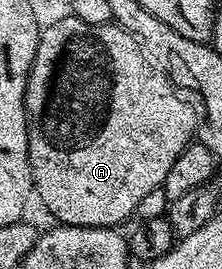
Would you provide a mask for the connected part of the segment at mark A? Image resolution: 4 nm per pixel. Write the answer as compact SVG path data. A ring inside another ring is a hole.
M69 17L62 21L56 22L51 28L44 28L40 31L38 36L38 44L36 45L36 57L32 61L32 69L30 75L26 79L26 132L28 133L28 161L30 162L30 175L34 179L32 191L40 195L41 200L48 205L48 209L55 215L59 224L67 223L68 225L76 225L77 227L112 227L117 228L118 223L125 221L129 215L133 216L137 212L140 201L148 193L152 193L152 189L161 187L162 182L168 177L168 169L172 169L173 163L176 162L176 157L180 157L180 153L184 153L184 149L190 146L192 140L195 138L200 122L199 116L194 116L194 107L185 99L187 96L175 84L171 83L169 75L165 75L163 71L157 71L154 66L149 63L144 57L144 53L140 49L140 45L136 45L129 33L120 26L115 25L113 22L104 24L86 24L84 21L75 17Z

